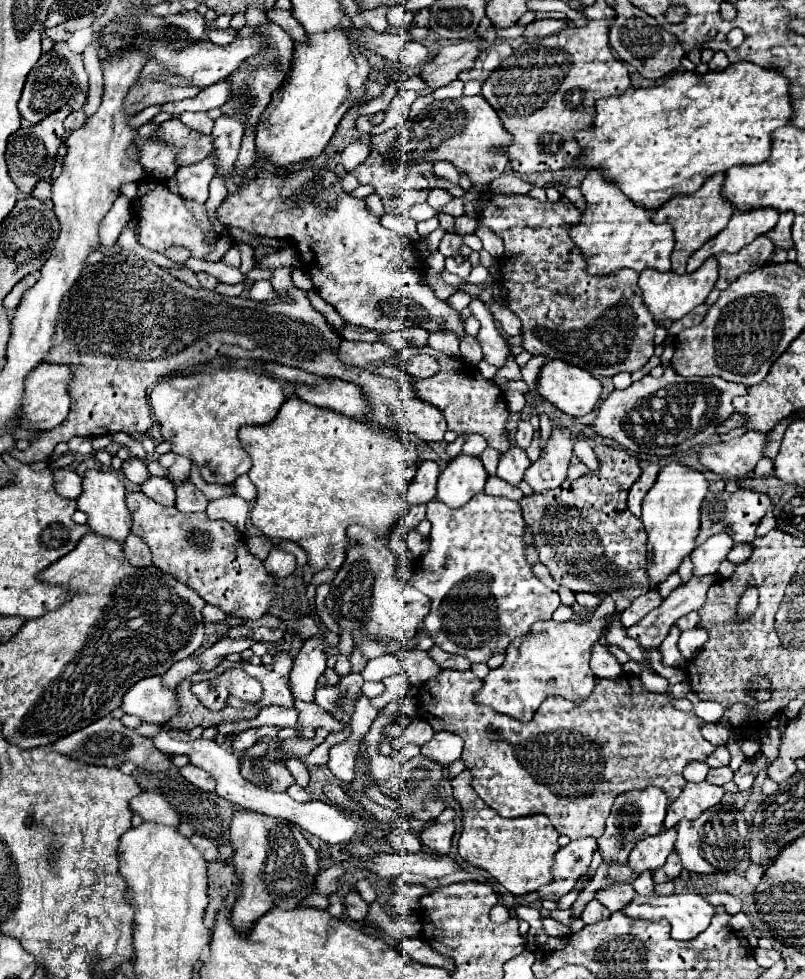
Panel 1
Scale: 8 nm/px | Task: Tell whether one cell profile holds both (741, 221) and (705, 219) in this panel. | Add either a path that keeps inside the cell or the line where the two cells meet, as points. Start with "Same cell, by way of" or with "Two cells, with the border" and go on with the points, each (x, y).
Two cells, with the border (685, 273), (690, 256), (703, 247), (708, 240), (717, 236), (728, 225), (734, 210)

